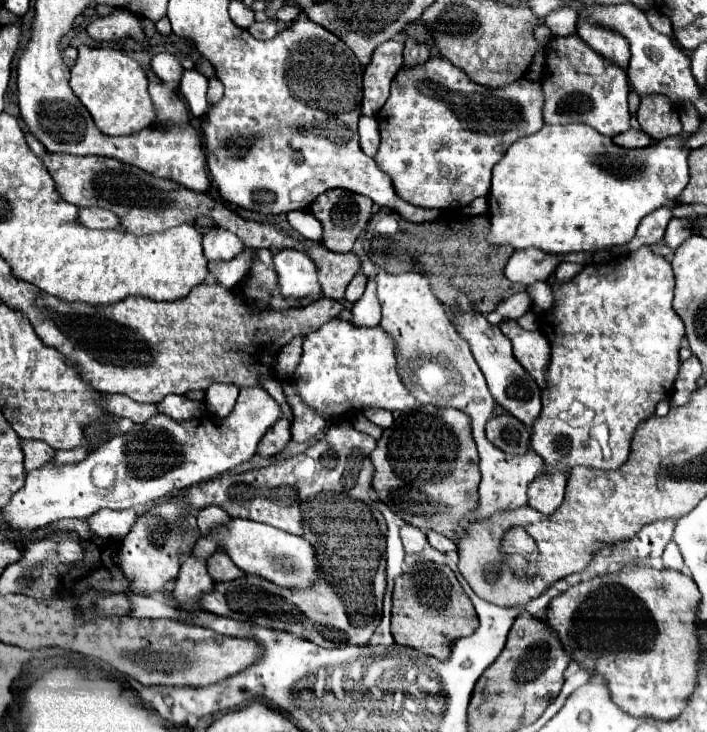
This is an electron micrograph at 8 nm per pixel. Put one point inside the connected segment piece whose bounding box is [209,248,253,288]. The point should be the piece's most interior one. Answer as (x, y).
(229, 273)

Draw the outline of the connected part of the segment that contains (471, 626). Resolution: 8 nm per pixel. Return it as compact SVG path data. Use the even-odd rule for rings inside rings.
M439 566L439 572L435 572L435 586L431 580L431 584L423 584L423 588L419 588L407 572L395 580L391 634L399 646L415 648L443 662L451 656L451 644L457 638L475 632L477 626L479 620L475 616L475 608L449 566Z

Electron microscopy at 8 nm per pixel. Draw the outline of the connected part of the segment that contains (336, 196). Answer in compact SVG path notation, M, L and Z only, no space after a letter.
M327 190L309 206L309 210L323 224L323 244L333 252L351 252L357 236L365 230L373 214L373 202L367 196L353 194L347 190Z

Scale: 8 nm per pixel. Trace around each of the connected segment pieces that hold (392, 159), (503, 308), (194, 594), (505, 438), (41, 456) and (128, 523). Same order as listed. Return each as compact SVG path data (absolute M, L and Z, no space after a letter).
M429 58L415 68L401 68L387 104L379 110L381 148L375 156L377 166L393 180L395 192L409 204L421 208L463 208L475 198L487 196L491 188L491 170L503 158L507 146L517 138L535 134L543 128L543 88L541 80L521 78L505 88L487 88L471 82L457 66L445 58Z
M519 292L519 294L513 294L511 298L503 300L503 302L499 304L499 308L493 310L493 312L489 312L485 318L487 318L491 324L499 326L505 318L511 318L511 320L521 318L529 308L531 308L531 296L527 296L527 292Z
M191 556L179 572L179 578L175 580L173 596L179 600L179 604L191 604L191 612L199 612L197 600L203 592L209 592L215 586L211 576L207 574L207 564L195 556Z
M507 412L487 422L487 438L491 444L507 454L523 454L531 448L531 430Z
M23 440L23 454L25 454L25 470L31 472L47 464L53 458L55 450L39 440Z
M99 510L95 516L89 516L89 528L105 540L123 540L135 522L135 510Z

